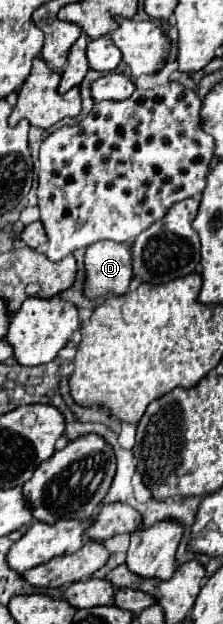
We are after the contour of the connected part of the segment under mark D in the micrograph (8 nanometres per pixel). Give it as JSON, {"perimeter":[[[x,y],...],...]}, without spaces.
{"perimeter":[[[98,241],[84,253],[84,297],[122,295],[132,281],[132,253],[128,243]]]}

